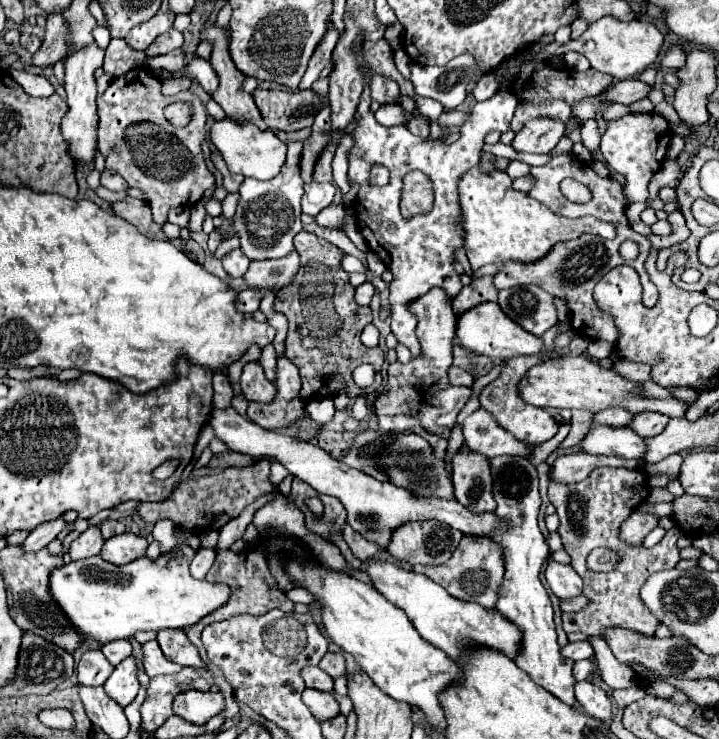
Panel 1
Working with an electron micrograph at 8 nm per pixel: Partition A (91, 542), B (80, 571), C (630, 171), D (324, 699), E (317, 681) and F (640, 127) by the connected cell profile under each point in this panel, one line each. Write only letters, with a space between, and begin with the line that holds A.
A
B
C F
D
E

